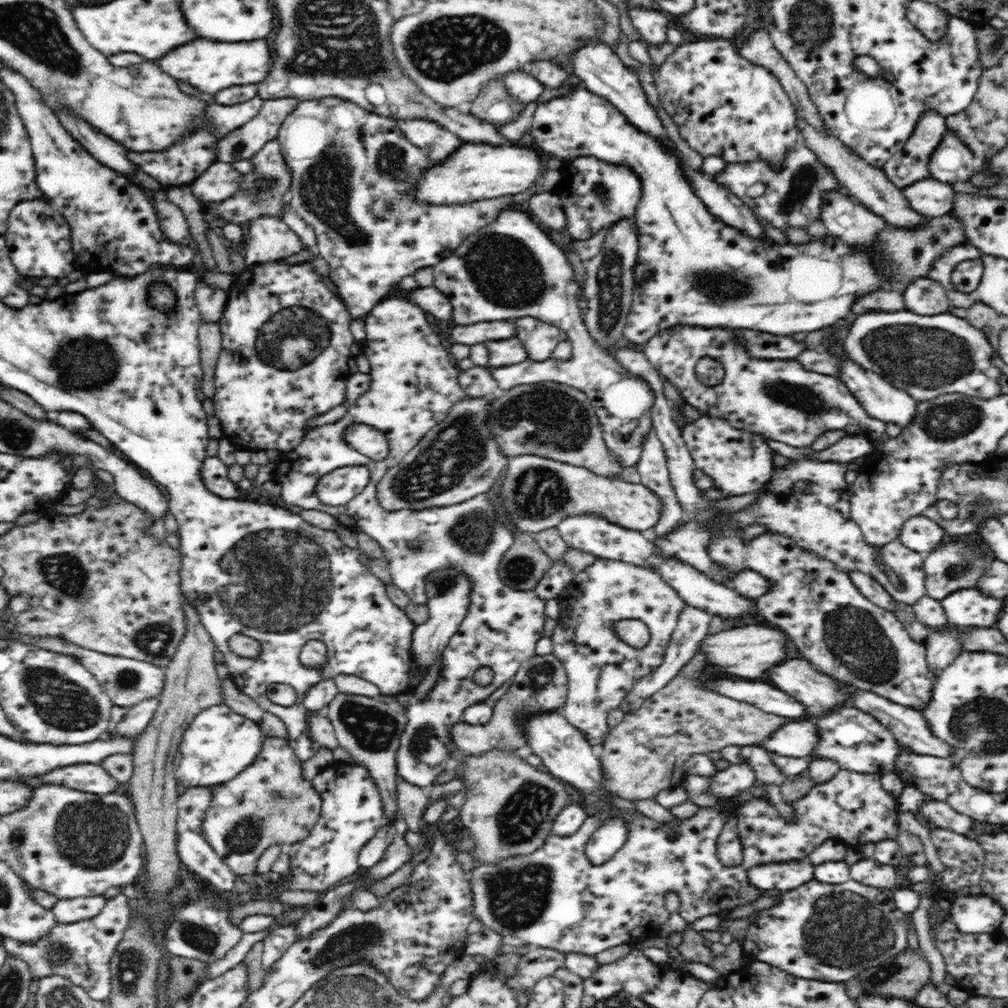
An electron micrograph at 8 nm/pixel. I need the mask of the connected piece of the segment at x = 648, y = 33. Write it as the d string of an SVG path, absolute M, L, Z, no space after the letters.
M655 7L648 10L630 8L628 15L645 46L658 46L658 44L667 42L667 32L672 25L669 16Z

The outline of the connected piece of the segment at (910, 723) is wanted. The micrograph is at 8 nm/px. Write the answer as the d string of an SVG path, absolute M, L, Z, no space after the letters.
M839 681L839 686L848 695L846 706L859 708L862 712L875 718L882 726L890 730L891 735L897 740L900 746L908 747L915 753L923 755L942 758L950 758L952 756L951 746L932 734L927 720L922 716L920 711L912 709L912 707L898 705L896 702L888 700L888 698L883 698L874 692L858 689L852 685L848 685L848 683L844 683L844 681Z

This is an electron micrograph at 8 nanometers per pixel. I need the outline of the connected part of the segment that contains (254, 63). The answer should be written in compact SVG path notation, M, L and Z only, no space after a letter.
M198 38L170 50L156 63L168 76L172 76L175 80L182 80L199 92L213 96L230 86L250 84L257 86L260 82L264 82L268 76L268 66L272 66L272 58L266 40L218 42Z

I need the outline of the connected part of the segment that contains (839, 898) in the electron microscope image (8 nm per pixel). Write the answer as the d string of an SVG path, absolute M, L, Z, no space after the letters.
M814 879L781 894L778 904L762 910L740 945L743 957L750 962L764 962L806 980L842 983L882 966L908 947L907 918L896 908L894 889L874 888L850 879L842 884L826 884Z

